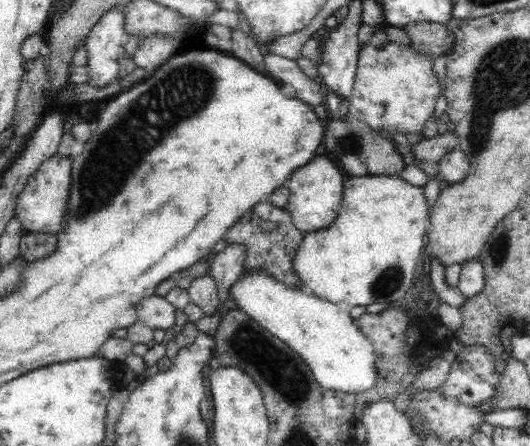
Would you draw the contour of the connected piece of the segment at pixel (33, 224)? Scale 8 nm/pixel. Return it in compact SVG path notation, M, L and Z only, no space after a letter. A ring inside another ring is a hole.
M54 155L52 159L44 161L40 169L28 179L24 191L18 197L16 203L16 219L22 221L24 233L36 231L36 233L58 233L62 229L62 219L64 219L64 207L68 203L68 189L70 189L70 179L72 179L72 159Z

